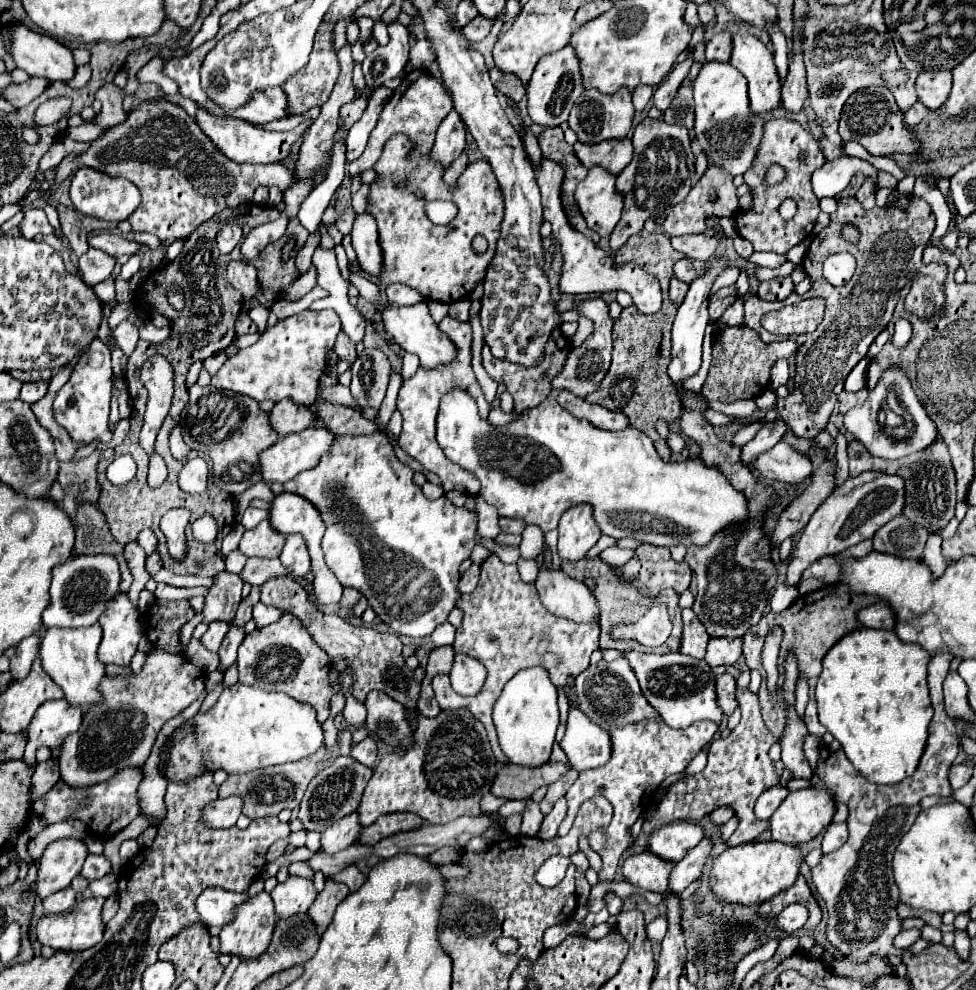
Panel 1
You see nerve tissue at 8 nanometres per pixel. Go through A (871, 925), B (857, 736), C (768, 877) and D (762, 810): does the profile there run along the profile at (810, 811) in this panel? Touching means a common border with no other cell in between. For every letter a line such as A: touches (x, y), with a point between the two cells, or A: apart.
A: touches (831, 794)
B: apart
C: touches (784, 843)
D: touches (777, 806)

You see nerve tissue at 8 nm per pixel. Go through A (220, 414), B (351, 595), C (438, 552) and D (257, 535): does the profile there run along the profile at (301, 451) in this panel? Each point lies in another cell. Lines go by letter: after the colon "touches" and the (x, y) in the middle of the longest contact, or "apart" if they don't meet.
A: touches (259, 458)
B: apart
C: touches (314, 465)
D: apart

